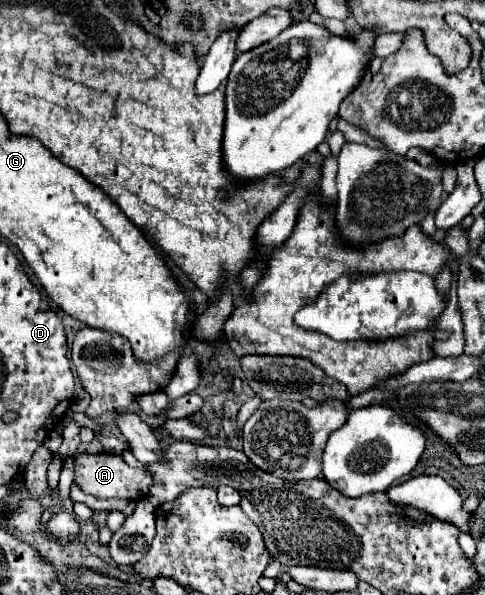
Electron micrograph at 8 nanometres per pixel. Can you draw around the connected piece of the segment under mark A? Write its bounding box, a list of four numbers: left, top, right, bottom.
[75,453,153,501]

